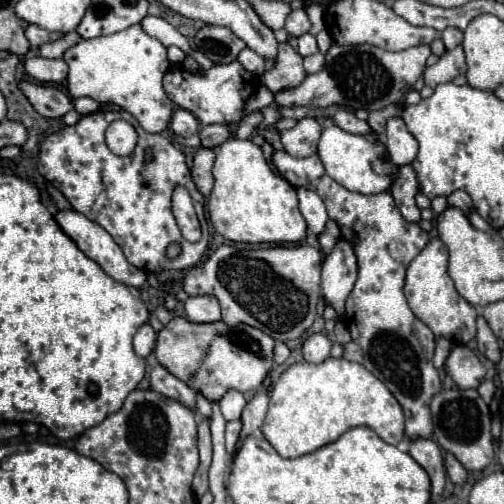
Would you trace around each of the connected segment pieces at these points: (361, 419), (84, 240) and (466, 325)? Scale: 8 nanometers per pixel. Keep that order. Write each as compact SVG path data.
M328 357L316 365L294 363L280 375L270 393L262 433L282 457L300 457L336 441L344 431L358 425L370 427L390 445L398 445L404 437L402 407L388 387L364 365Z
M72 209L58 211L58 213L54 215L54 219L56 219L56 223L60 225L60 229L78 245L78 249L80 249L86 257L90 257L92 261L96 261L112 279L116 279L116 281L120 281L120 283L124 283L124 285L128 285L128 287L140 287L140 285L146 281L146 273L144 273L142 269L138 269L138 267L132 267L132 265L126 261L122 249L114 243L114 239L112 239L98 223L86 219L82 213L72 211Z
M432 239L408 265L406 269L406 283L404 283L404 295L408 299L408 305L412 313L432 329L434 335L446 337L452 343L468 343L476 337L476 309L462 299L452 279L446 273L448 267L448 249L440 239Z

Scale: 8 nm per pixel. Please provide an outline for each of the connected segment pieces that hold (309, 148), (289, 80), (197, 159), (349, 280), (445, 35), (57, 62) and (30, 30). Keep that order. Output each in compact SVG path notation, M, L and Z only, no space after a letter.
M300 119L296 127L282 131L284 151L292 157L310 157L316 153L316 145L322 133L316 119Z
M286 41L286 43L280 43L274 69L262 75L262 83L276 93L284 87L300 85L304 77L306 77L306 71L302 67L302 55L296 53Z
M200 147L200 149L196 151L196 155L194 155L194 161L192 161L192 177L194 177L194 183L196 183L198 191L200 191L204 197L210 195L212 185L214 185L212 163L214 163L214 151Z
M338 239L322 265L322 295L324 301L336 309L338 317L344 315L344 301L350 295L356 277L358 259L354 257L354 249Z
M448 27L448 29L442 31L442 41L444 41L446 49L454 49L456 45L460 45L462 43L462 37L464 37L462 31L458 31L454 27Z
M42 55L28 57L24 61L26 73L38 83L60 83L68 75L68 65L64 59L46 59Z
M28 25L28 27L26 27L26 39L30 41L30 45L32 45L34 49L38 49L40 45L44 45L44 43L48 43L48 41L54 41L54 39L58 39L58 37L60 37L60 35L50 33L50 31L46 31L46 29L38 27L38 25Z

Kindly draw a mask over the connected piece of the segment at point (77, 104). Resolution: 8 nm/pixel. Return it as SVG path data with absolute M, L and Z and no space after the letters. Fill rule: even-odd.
M80 97L80 99L74 99L74 109L80 113L80 115L88 115L88 113L96 113L98 111L98 103L90 97Z

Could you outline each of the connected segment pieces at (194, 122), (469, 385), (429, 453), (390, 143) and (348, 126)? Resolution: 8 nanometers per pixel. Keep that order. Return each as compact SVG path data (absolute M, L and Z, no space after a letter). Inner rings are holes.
M176 109L170 121L170 129L180 137L192 137L198 133L198 119L186 109Z
M466 345L452 347L446 359L446 371L460 389L476 389L486 375L480 359Z
M416 439L410 443L410 457L428 473L432 483L432 503L436 503L446 483L446 471L440 447L432 439Z
M398 117L390 119L388 125L386 125L386 149L388 149L390 161L392 161L396 167L410 165L410 163L414 161L414 157L416 157L418 143L416 143L416 139L408 133L404 121L398 119Z
M344 109L334 115L334 123L336 123L340 129L344 129L344 131L348 131L348 133L352 133L352 135L368 135L368 133L372 131L366 121L356 119L354 113L344 111Z

